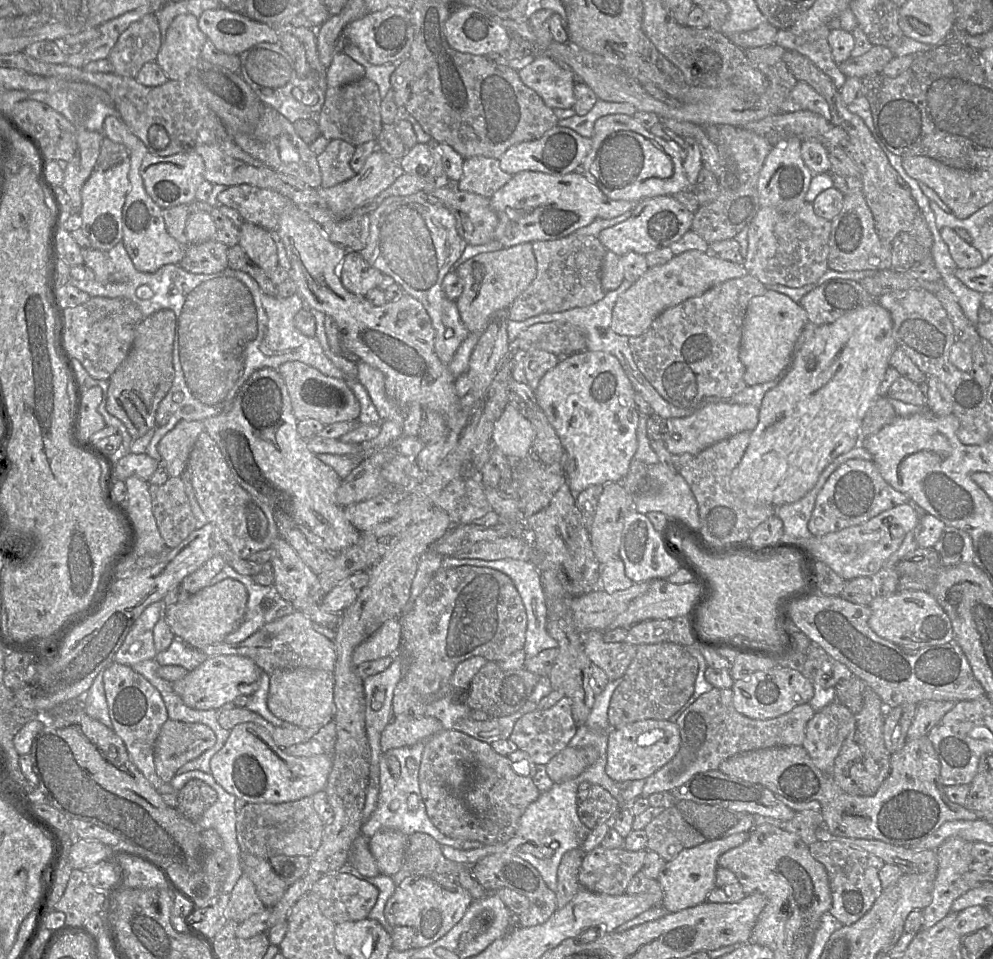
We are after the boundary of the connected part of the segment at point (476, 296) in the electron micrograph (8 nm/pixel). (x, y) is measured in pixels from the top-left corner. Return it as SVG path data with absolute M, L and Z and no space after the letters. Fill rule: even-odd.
M521 243L494 252L477 254L453 270L455 270L460 277L463 285L462 294L455 302L461 320L470 333L483 333L494 317L498 314L505 314L515 299L534 280L537 272L537 265L532 250L532 243Z

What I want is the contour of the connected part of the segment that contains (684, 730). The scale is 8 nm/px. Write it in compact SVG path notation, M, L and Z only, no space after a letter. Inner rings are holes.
M715 688L700 695L686 710L677 712L674 721L680 732L680 747L676 755L645 779L640 797L659 792L671 792L697 774L717 770L726 759L743 753L781 746L802 746L807 723L816 712L809 703L796 706L777 718L757 720L740 714L733 705L731 688Z

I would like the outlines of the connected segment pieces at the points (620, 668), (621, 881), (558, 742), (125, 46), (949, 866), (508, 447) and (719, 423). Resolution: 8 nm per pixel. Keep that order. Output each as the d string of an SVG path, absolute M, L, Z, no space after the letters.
M598 630L584 632L584 651L590 661L606 673L609 681L614 681L624 676L636 655L637 646L625 641L606 643L603 633Z
M602 846L584 854L579 885L591 892L607 895L626 894L631 879L642 869L647 850L636 852Z
M564 696L548 709L536 709L525 714L515 724L509 739L516 744L519 750L526 752L535 764L546 765L555 755L568 746L577 729L578 725L572 716L570 700Z
M155 14L133 22L119 36L109 55L114 74L136 79L144 64L156 61L163 39Z
M953 837L935 850L938 870L932 902L922 911L922 929L928 929L942 920L951 911L953 902L970 889L964 881L964 874L970 871L974 862L971 855L972 844Z
M507 404L494 423L494 448L511 460L520 460L529 455L534 438L535 430L531 422L515 407Z
M709 403L685 418L667 419L669 434L665 441L672 455L688 453L696 455L708 447L740 432L752 432L759 421L759 408L753 405Z

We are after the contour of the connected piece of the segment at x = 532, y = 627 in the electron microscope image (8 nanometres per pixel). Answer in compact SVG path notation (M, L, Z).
M453 556L444 557L442 560L442 568L456 568L464 565L492 568L510 577L519 595L521 596L526 610L527 629L523 650L527 659L536 656L543 650L558 647L557 641L548 634L546 628L548 620L546 597L541 583L540 572L534 563L510 558L486 561L481 559L458 559Z

